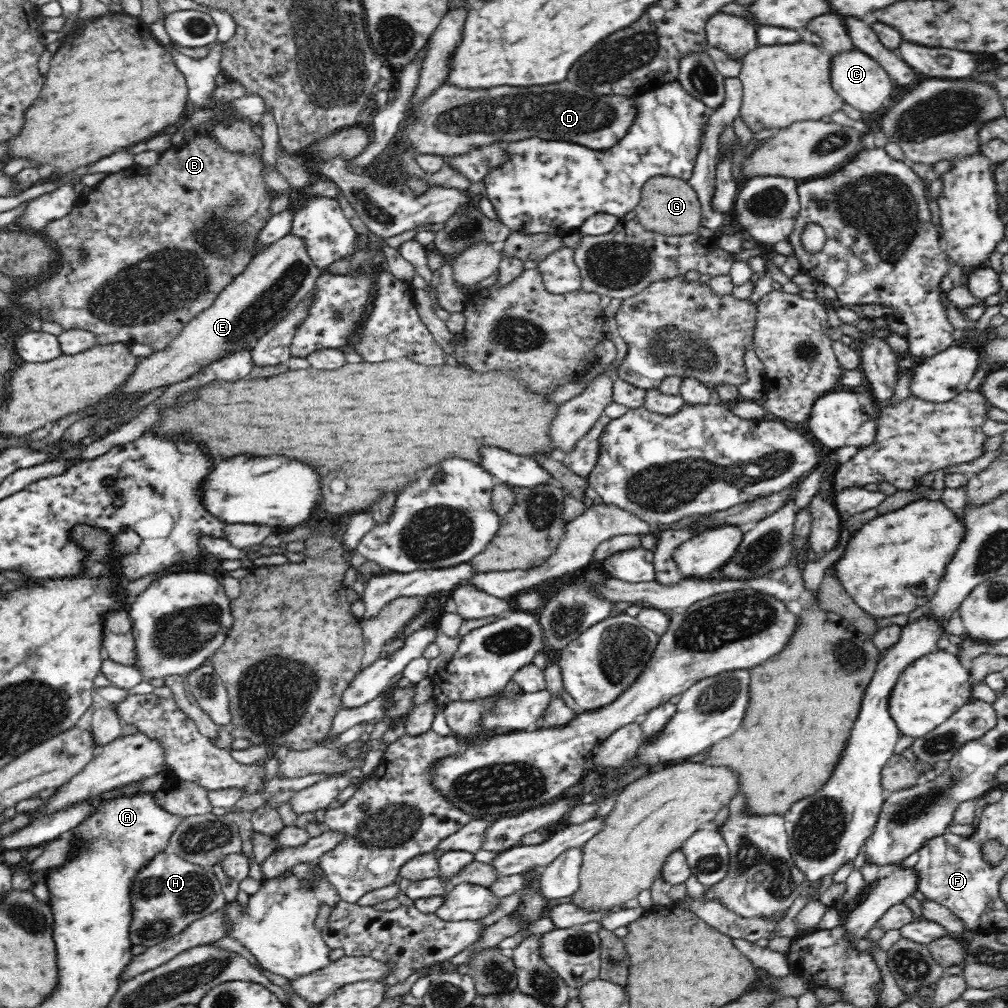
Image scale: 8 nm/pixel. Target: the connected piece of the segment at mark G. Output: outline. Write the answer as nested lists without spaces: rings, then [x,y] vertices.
[[[654,176],[641,191],[641,199],[634,208],[637,221],[648,232],[658,232],[664,236],[684,236],[696,233],[701,219],[701,204],[696,191],[680,178]]]

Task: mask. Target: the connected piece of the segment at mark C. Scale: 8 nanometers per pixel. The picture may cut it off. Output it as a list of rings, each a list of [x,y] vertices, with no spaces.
[[[848,50],[831,55],[831,85],[834,92],[845,104],[862,112],[876,112],[891,106],[893,102],[894,81],[888,71],[876,59],[860,50]]]

